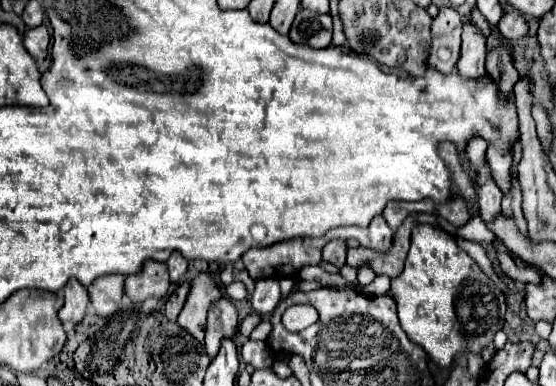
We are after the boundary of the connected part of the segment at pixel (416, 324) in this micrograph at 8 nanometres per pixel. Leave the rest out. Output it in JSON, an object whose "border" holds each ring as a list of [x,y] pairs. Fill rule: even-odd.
{"border":[[[417,225],[413,229],[411,249],[405,261],[405,269],[401,275],[391,279],[391,295],[397,303],[399,321],[407,337],[411,337],[413,343],[419,343],[427,351],[427,355],[441,367],[449,367],[455,355],[459,353],[465,353],[465,351],[481,353],[481,349],[489,341],[493,341],[497,329],[501,329],[505,321],[507,307],[499,287],[495,287],[495,283],[487,279],[483,271],[479,271],[477,263],[455,243],[453,235],[433,225]]]}

